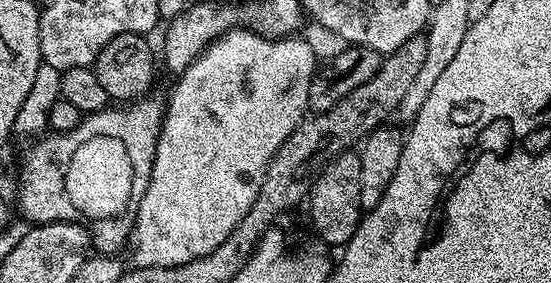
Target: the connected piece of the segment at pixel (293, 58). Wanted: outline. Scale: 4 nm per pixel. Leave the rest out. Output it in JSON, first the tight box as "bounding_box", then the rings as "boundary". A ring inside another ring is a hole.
{"bounding_box":[131,29,319,267],"boundary":[[[234,29],[228,31],[226,35],[220,35],[213,44],[208,47],[205,52],[200,55],[196,61],[191,64],[185,71],[180,72],[176,76],[177,84],[173,87],[173,92],[169,95],[169,103],[167,99],[167,106],[163,111],[163,118],[161,120],[161,132],[157,138],[157,148],[155,149],[155,157],[153,158],[153,168],[151,169],[151,178],[147,189],[143,193],[143,201],[137,210],[137,219],[133,223],[133,234],[131,236],[131,247],[134,247],[137,252],[133,255],[133,263],[138,267],[174,267],[175,265],[183,265],[187,261],[195,261],[199,257],[203,257],[207,253],[211,253],[215,249],[219,249],[219,245],[223,245],[223,241],[227,241],[227,237],[231,237],[231,229],[235,229],[235,225],[239,225],[239,221],[243,221],[243,217],[247,217],[247,213],[251,209],[251,205],[255,205],[255,197],[259,193],[259,189],[265,180],[265,174],[269,168],[269,162],[275,157],[275,153],[283,145],[283,141],[287,141],[287,137],[291,137],[291,133],[300,125],[301,120],[306,118],[307,112],[310,110],[309,106],[309,90],[311,89],[311,81],[313,80],[313,73],[319,66],[319,58],[313,52],[313,47],[305,39],[297,39],[298,37],[270,37],[267,35],[259,35],[256,31],[248,29]]]}

